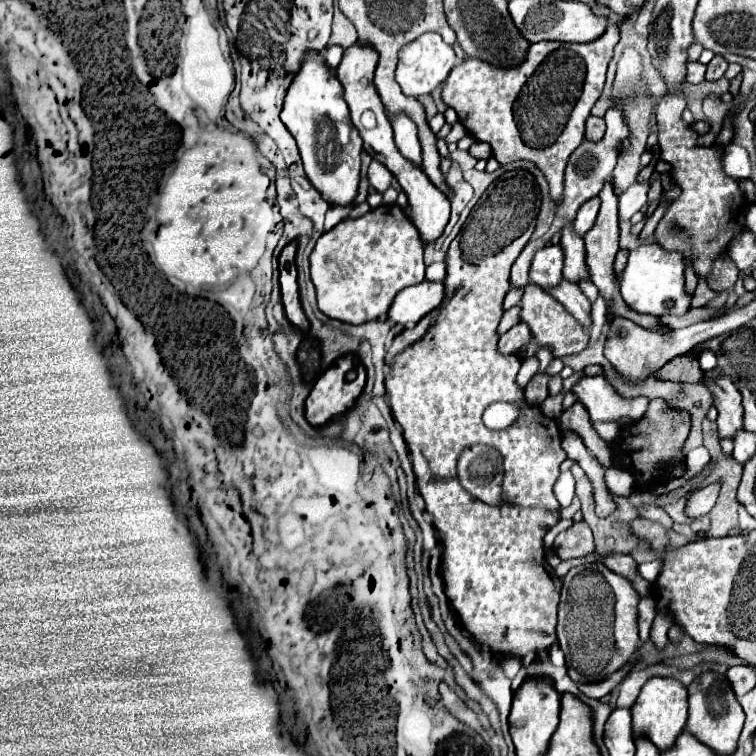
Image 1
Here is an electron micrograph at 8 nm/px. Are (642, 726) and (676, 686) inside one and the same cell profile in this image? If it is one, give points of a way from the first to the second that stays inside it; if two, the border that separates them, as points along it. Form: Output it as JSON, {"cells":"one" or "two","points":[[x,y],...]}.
{"cells":"one","points":[[643,712]]}

